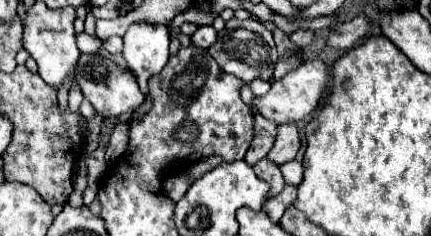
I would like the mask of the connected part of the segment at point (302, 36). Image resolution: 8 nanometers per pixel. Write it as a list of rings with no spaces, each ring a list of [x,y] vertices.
[[[298,30],[291,34],[290,40],[298,47],[304,48],[308,46],[314,38],[315,32],[311,30]]]

